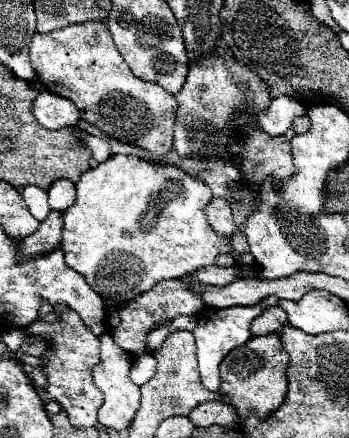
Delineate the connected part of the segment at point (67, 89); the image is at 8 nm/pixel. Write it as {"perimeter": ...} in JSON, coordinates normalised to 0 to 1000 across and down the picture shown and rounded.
{"perimeter":[[[249,48],[146,75],[100,75],[83,126],[129,203],[209,231],[232,253],[232,272],[278,285],[312,313],[479,363],[496,331],[507,231],[467,199],[404,185],[375,167],[301,53]]]}

